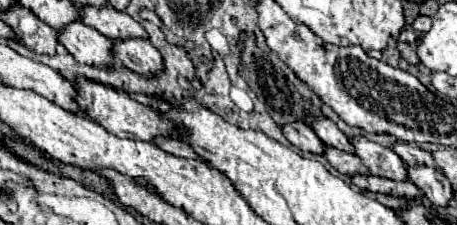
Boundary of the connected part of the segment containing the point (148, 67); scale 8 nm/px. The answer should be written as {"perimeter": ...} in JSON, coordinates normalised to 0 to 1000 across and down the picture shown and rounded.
{"perimeter":[[[319,169],[293,178],[249,178],[245,249],[267,293],[298,311],[311,338],[337,338],[354,302],[354,258],[346,222]]]}

